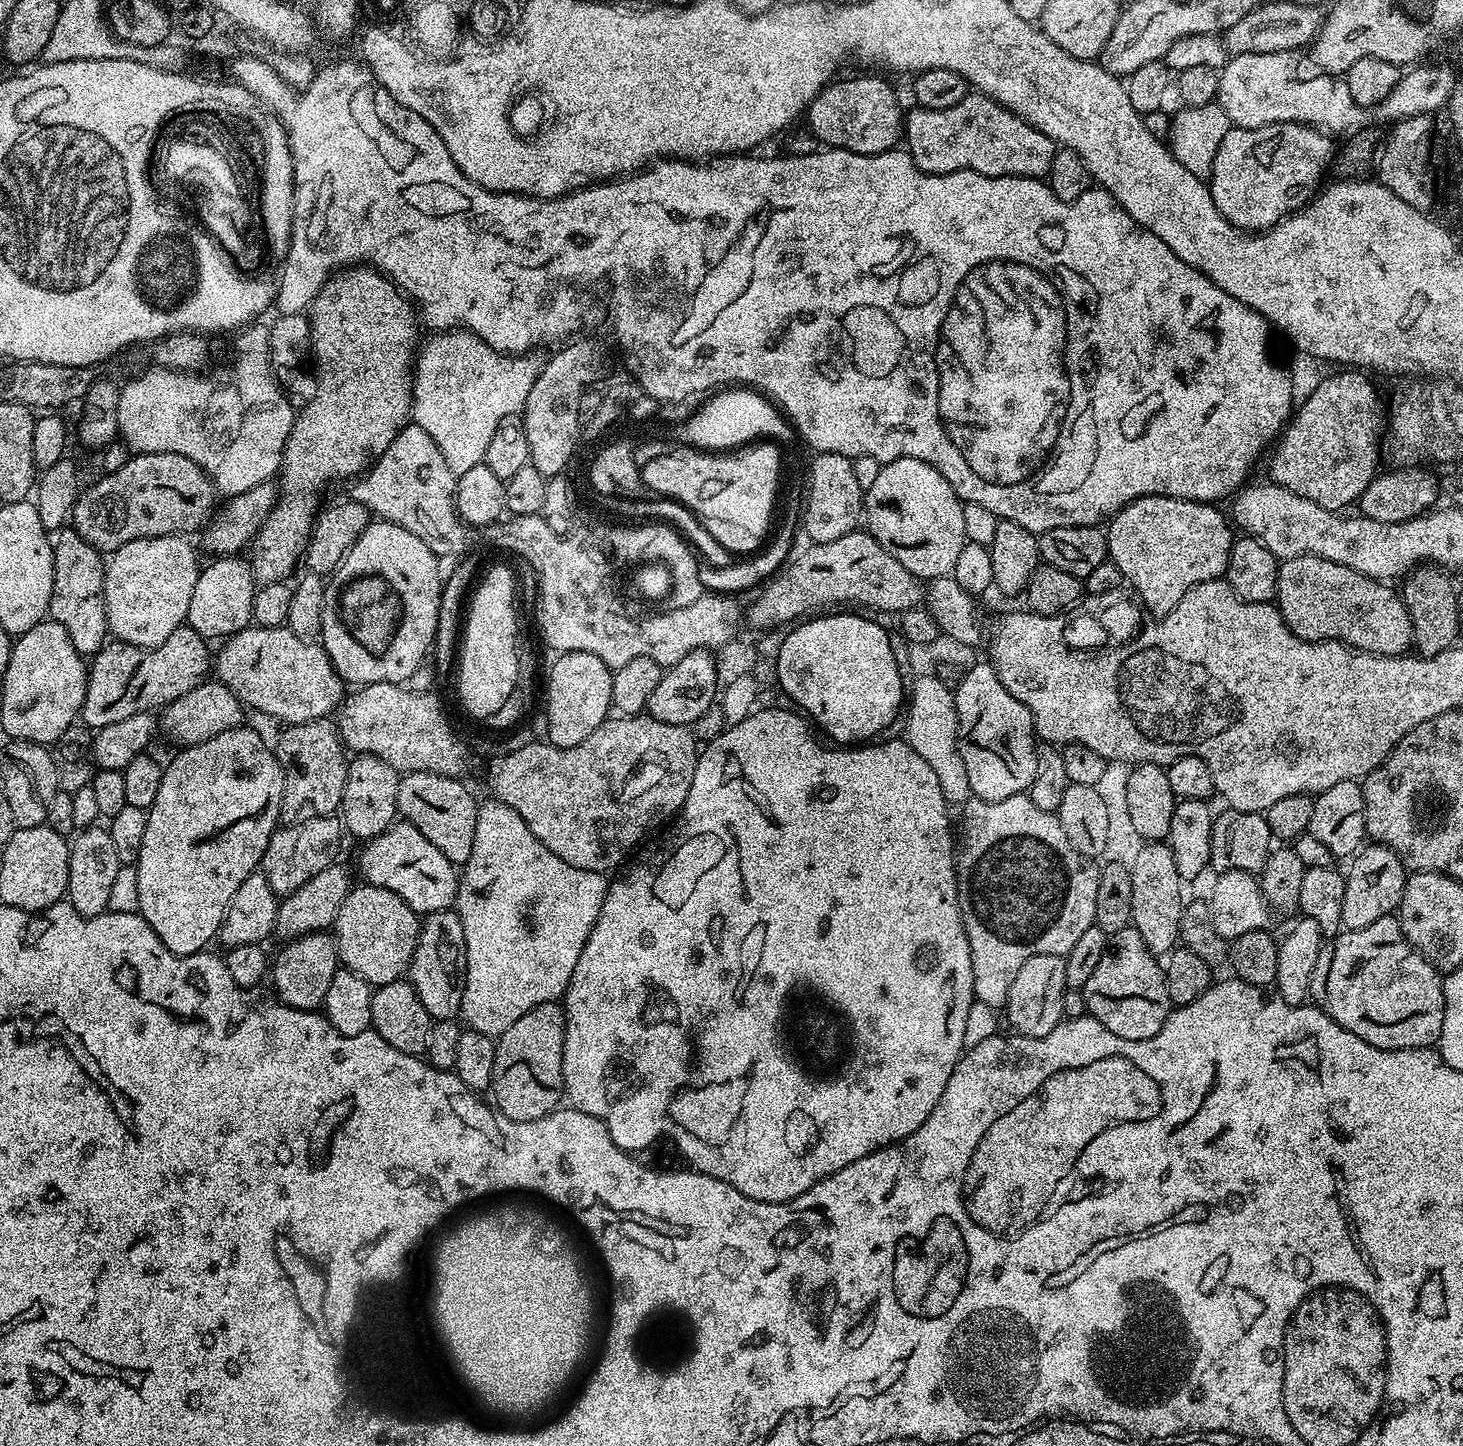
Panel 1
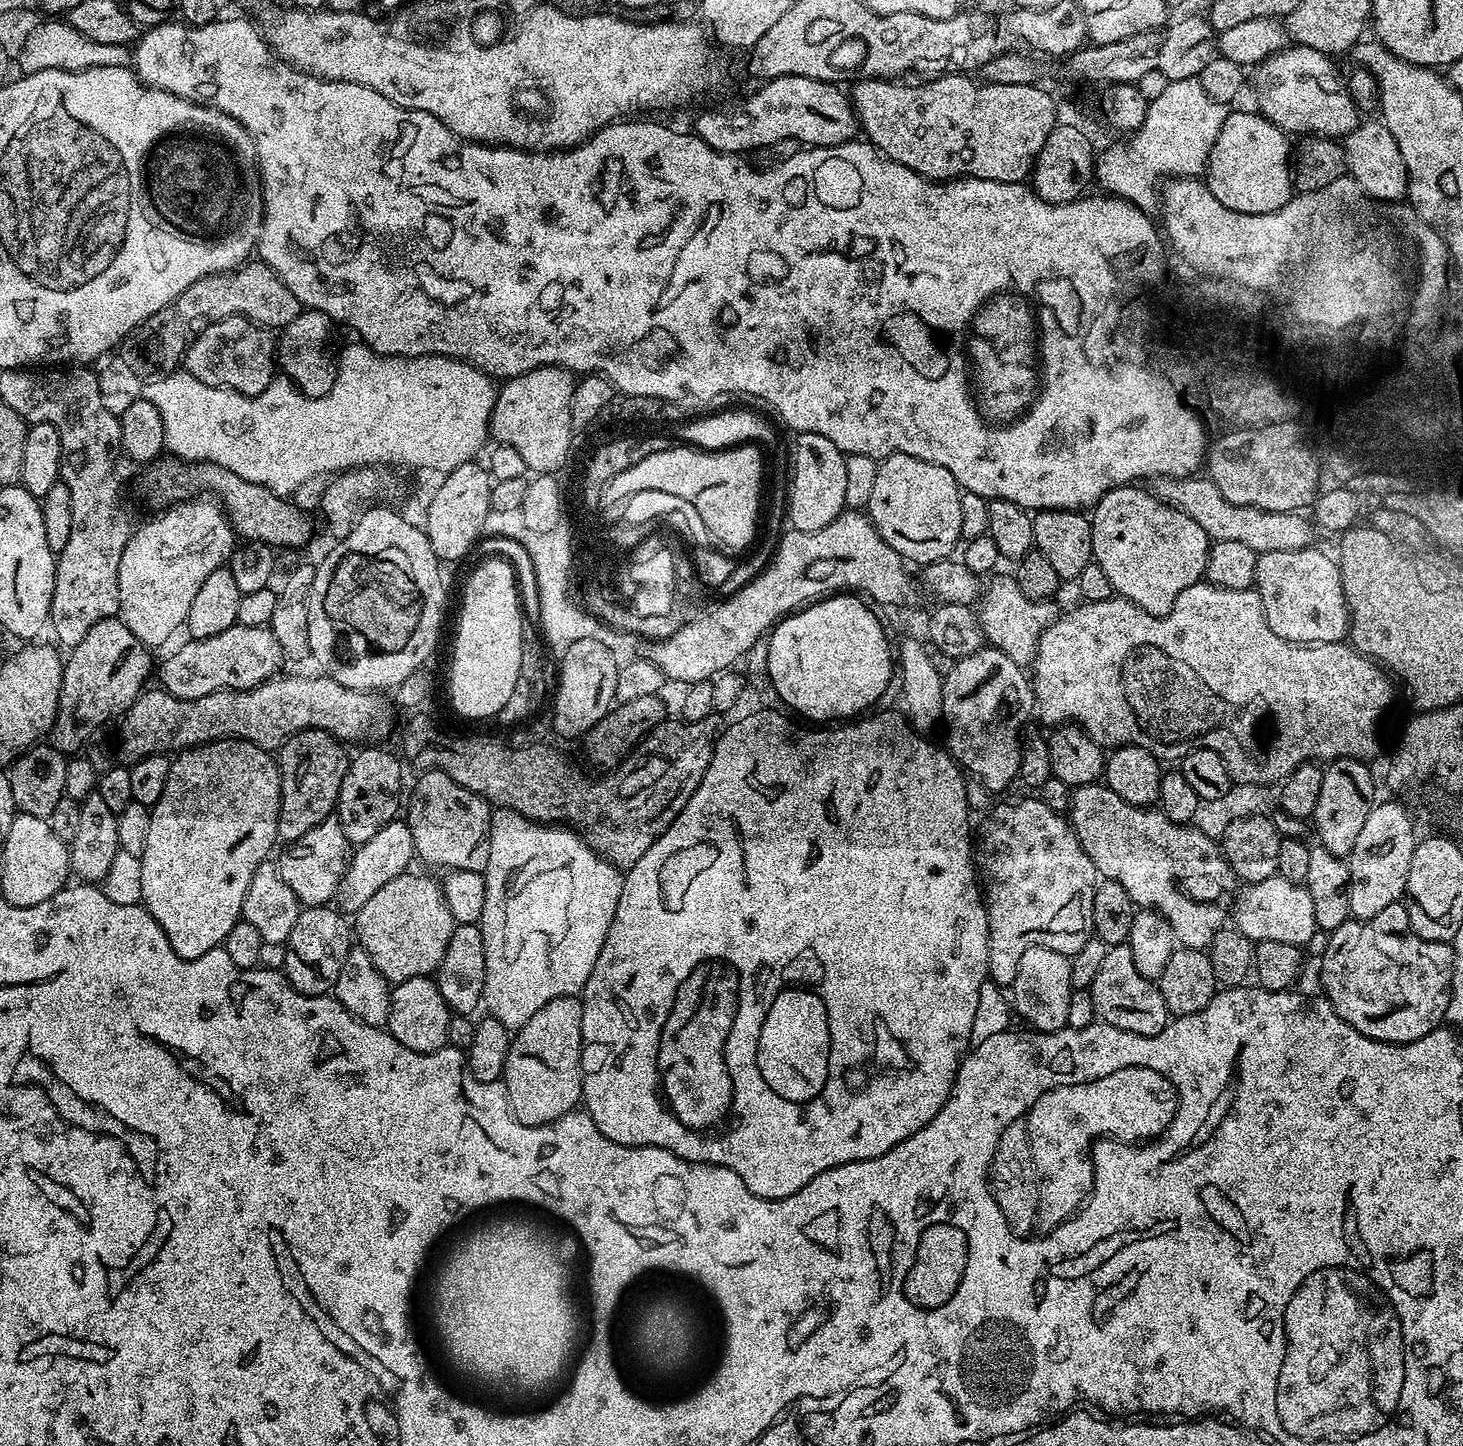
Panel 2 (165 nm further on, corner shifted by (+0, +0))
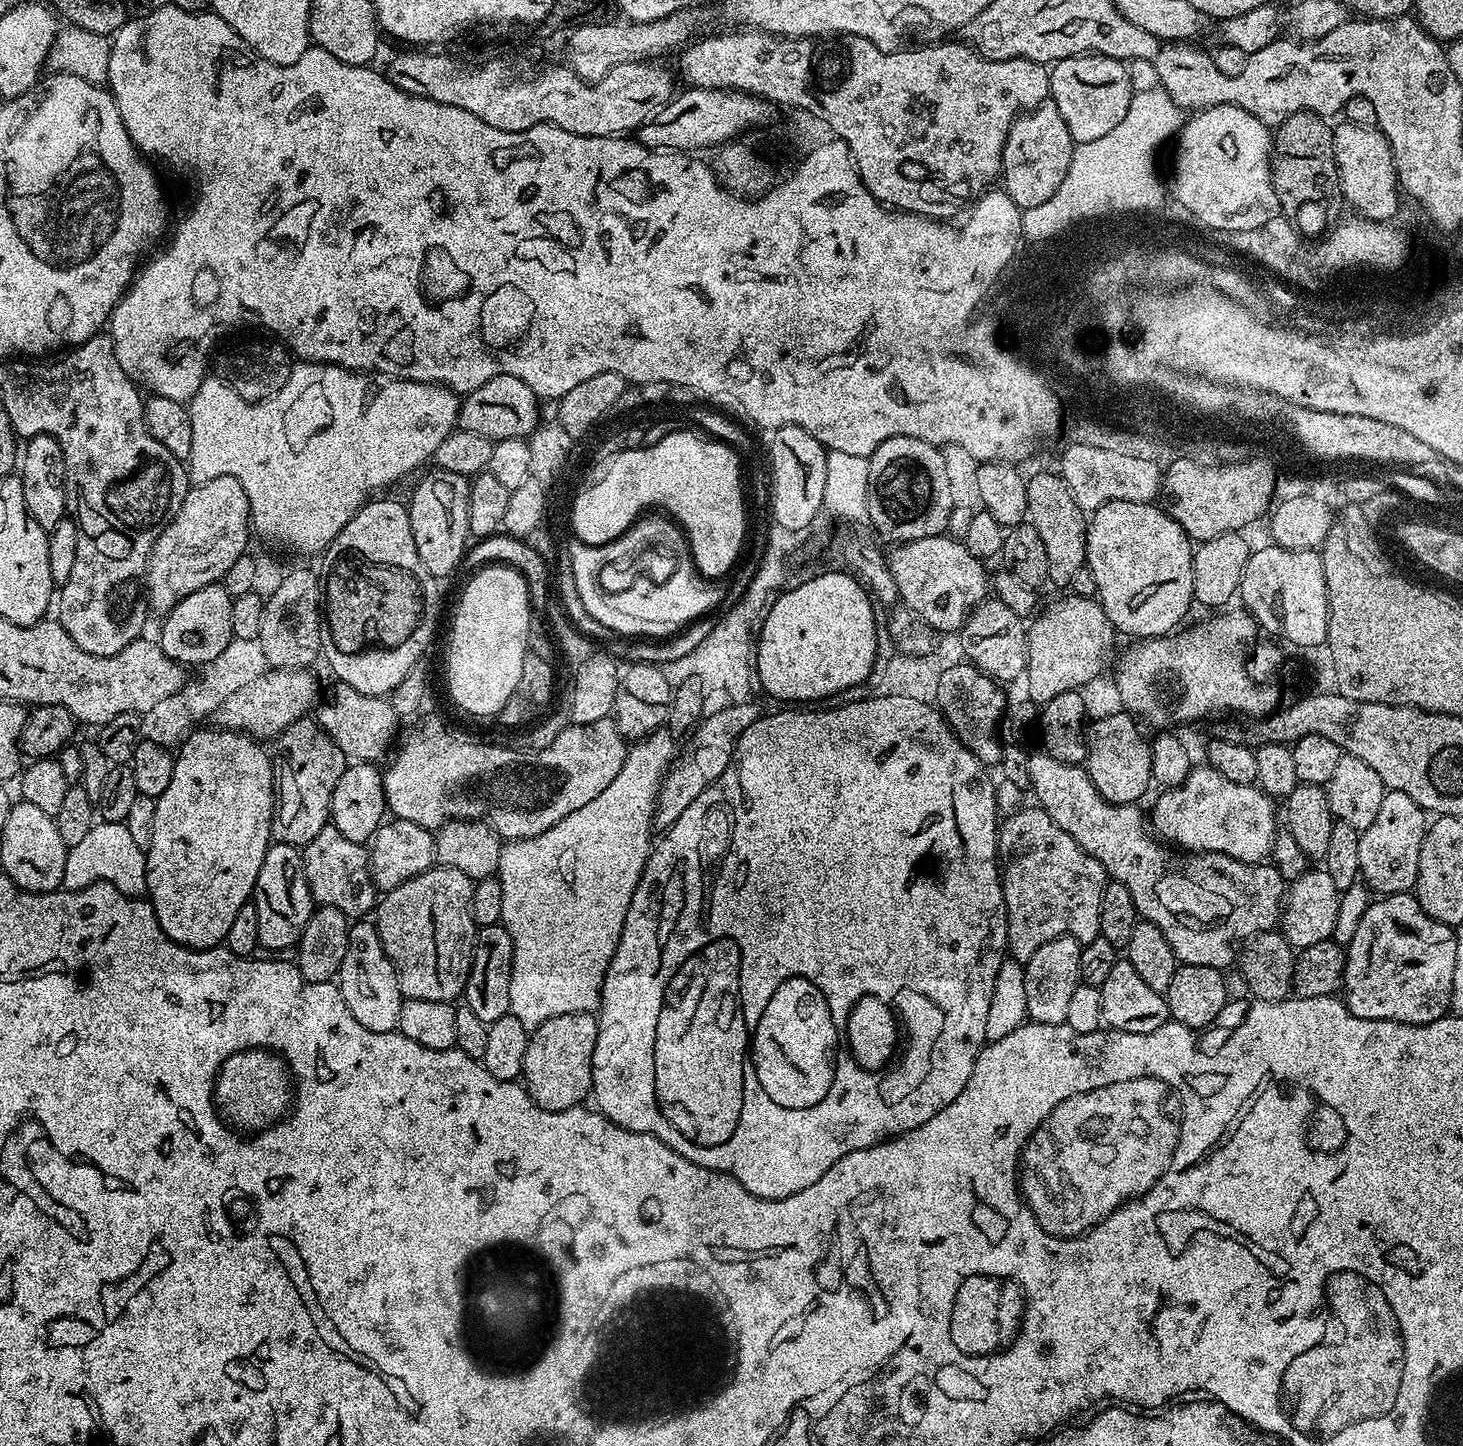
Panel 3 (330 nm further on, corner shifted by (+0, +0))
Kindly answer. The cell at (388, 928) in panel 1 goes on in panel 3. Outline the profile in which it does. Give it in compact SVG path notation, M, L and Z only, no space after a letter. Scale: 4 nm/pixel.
M433 866L379 897L374 909L374 923L382 938L382 946L396 967L401 997L409 1000L426 998L428 1002L456 1002L463 997L478 935L478 925L472 913L473 887L474 881L462 874L462 870Z

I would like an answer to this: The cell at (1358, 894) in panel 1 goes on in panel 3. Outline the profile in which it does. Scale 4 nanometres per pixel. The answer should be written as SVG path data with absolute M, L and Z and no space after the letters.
M1385 791L1374 822L1360 832L1358 862L1363 883L1380 896L1412 892L1418 878L1418 858L1422 854L1425 831L1426 813L1418 806L1418 802L1414 802L1410 794Z

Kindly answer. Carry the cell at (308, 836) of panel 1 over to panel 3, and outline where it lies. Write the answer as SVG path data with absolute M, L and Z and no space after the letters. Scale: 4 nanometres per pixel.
M334 827L318 830L318 834L308 844L303 845L304 873L306 882L310 886L310 894L317 905L334 910L342 910L342 914L349 918L364 918L375 909L378 903L378 889L372 881L372 862L367 847L358 842L350 842L350 838L338 834Z

